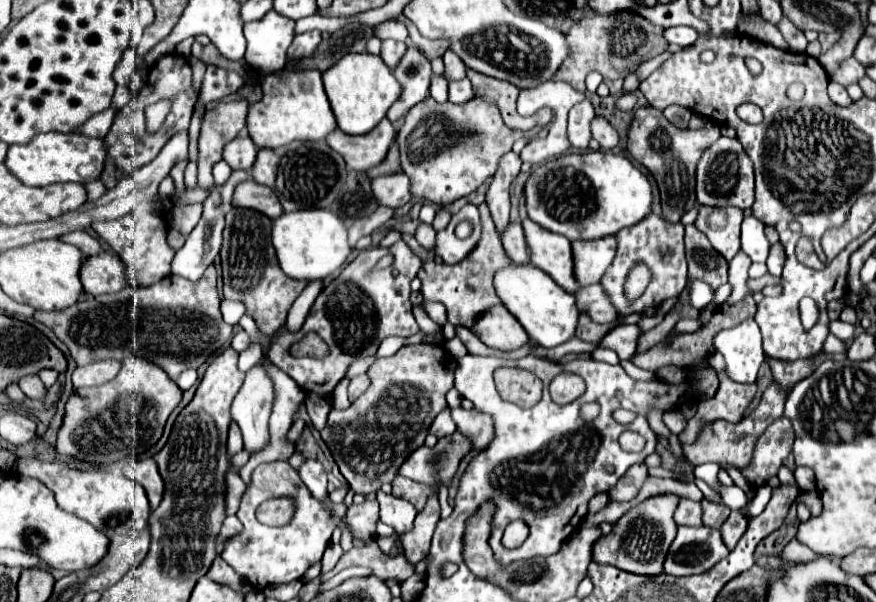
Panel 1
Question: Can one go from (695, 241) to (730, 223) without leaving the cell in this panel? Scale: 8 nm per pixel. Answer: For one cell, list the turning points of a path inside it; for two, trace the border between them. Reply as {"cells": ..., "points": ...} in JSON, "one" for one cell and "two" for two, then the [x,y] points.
{"cells":"two","points":[[694,225],[705,234],[711,246],[728,261]]}

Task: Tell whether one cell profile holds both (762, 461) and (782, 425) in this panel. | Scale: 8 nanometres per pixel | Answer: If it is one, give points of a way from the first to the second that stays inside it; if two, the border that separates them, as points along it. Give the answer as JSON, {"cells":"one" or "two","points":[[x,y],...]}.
{"cells":"one","points":[[772,443]]}

